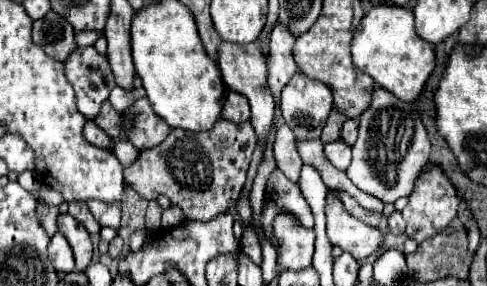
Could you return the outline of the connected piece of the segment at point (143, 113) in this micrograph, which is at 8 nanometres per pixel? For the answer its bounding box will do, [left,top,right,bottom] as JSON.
[128,98,170,150]

